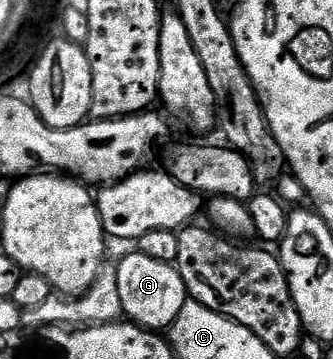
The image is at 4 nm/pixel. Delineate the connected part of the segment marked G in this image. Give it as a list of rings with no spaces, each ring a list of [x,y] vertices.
[[[131,253],[116,264],[116,270],[123,316],[129,322],[145,327],[148,331],[161,332],[163,329],[173,327],[176,317],[180,317],[180,309],[184,309],[188,298],[186,286],[177,266],[164,261],[156,261],[153,257]]]

